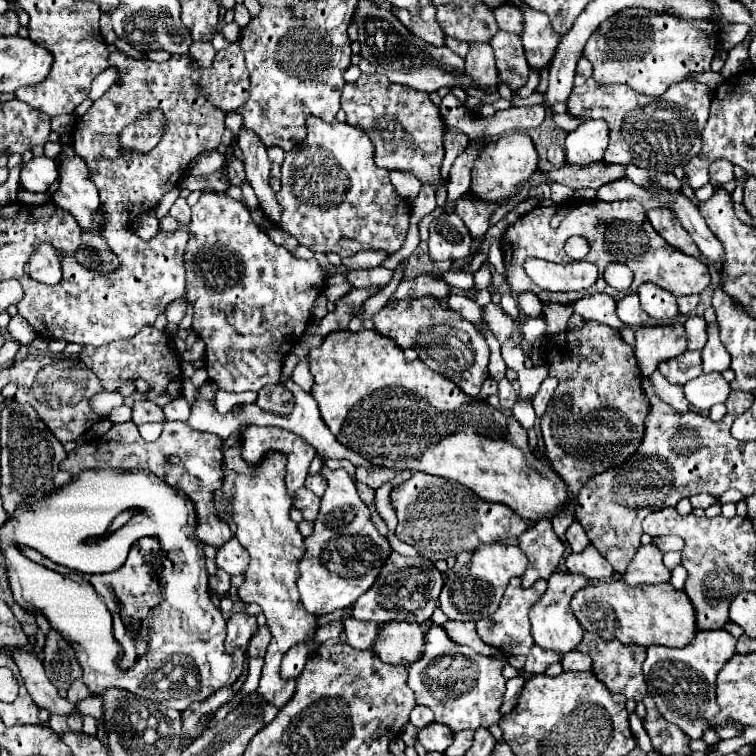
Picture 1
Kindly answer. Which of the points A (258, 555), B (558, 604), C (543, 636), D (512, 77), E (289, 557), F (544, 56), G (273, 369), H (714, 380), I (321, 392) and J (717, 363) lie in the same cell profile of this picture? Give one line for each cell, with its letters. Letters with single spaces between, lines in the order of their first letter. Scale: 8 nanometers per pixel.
A E
B C
D
F
G
H
I
J

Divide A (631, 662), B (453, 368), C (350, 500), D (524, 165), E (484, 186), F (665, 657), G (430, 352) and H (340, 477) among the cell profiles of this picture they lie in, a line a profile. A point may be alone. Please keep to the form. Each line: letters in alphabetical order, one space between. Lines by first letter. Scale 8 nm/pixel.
A
B G
C H
D E
F

